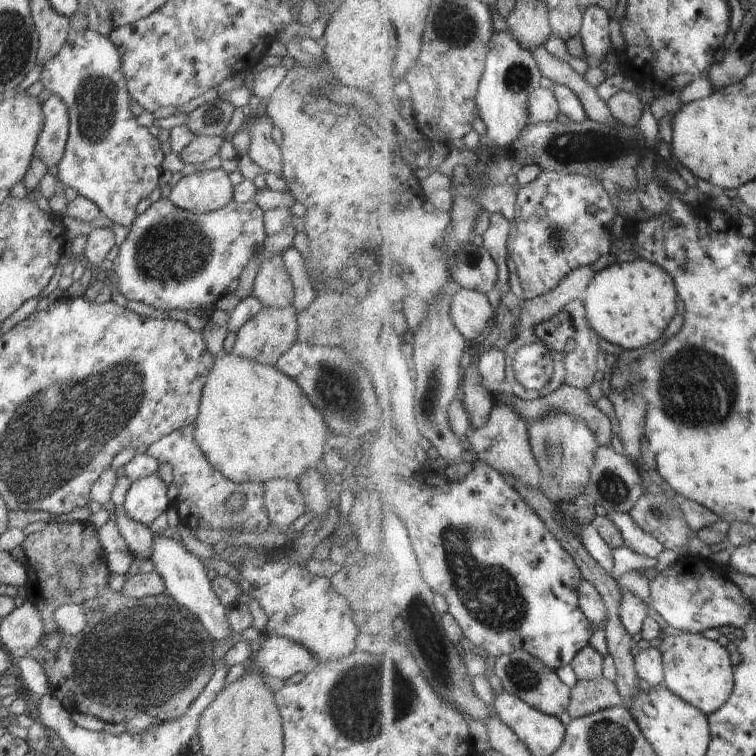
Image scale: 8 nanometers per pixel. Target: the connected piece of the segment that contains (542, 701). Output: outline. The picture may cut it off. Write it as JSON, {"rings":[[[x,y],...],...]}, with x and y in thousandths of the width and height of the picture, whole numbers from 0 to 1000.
{"rings":[[[684,861],[675,866],[660,869],[656,876],[655,889],[663,898],[667,913],[680,918],[685,925],[701,931],[710,939],[720,943],[741,947],[750,942],[757,933],[758,913],[751,905],[743,901],[743,897],[735,888],[720,880],[712,870],[694,861]]]}

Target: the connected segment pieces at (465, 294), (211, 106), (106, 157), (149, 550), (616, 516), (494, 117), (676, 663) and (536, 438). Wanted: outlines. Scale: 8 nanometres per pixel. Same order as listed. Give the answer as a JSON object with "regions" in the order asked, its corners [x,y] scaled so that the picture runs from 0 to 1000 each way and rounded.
{"regions":[[[[626,382],[608,384],[599,392],[599,426],[607,433],[611,443],[620,451],[635,442],[652,435],[655,410],[646,392]]],[[[287,128],[280,135],[272,135],[259,146],[254,146],[243,165],[259,180],[291,181],[302,169],[310,146],[311,142],[304,135]]],[[[112,37],[95,40],[79,70],[56,87],[52,107],[90,143],[91,183],[77,220],[79,238],[87,249],[101,251],[103,258],[119,265],[148,295],[172,300],[181,288],[181,271],[196,263],[221,231],[213,221],[217,209],[213,189],[198,177],[197,169],[181,164],[171,143],[173,128],[160,91],[159,74],[144,50]]],[[[163,669],[153,671],[153,689],[159,708],[167,717],[169,729],[177,738],[193,742],[200,738],[202,733],[202,713],[205,708],[201,706],[196,694],[188,694],[183,690],[175,689],[163,675]]],[[[807,679],[804,683],[817,693],[829,721],[841,731],[868,738],[881,731],[882,724],[866,708],[852,702],[833,679]]],[[[675,41],[652,49],[644,97],[640,98],[634,118],[634,143],[646,172],[632,204],[649,190],[675,193],[692,177],[692,172],[697,171],[705,159],[700,146],[700,131],[712,116],[716,116],[717,101],[718,94],[706,69],[694,66]]],[[[903,837],[881,841],[870,856],[880,880],[880,902],[888,915],[899,921],[913,933],[926,937],[939,947],[956,938],[972,917],[972,888],[963,857],[929,841],[927,837]]],[[[737,544],[701,563],[700,578],[708,603],[718,620],[720,651],[725,660],[739,664],[758,660],[767,651],[780,655],[782,623],[787,616],[788,595],[795,589],[771,557],[758,549]]]]}

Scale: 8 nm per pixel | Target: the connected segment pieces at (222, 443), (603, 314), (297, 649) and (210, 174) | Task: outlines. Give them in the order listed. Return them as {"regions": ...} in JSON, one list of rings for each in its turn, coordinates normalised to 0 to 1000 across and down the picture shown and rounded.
{"regions":[[[[307,467],[284,474],[267,516],[257,581],[275,611],[300,635],[319,640],[352,639],[358,634],[397,635],[406,622],[425,620],[434,566],[426,548],[411,534],[397,511],[362,484],[315,472]]],[[[845,341],[794,358],[782,372],[772,399],[790,442],[831,464],[868,455],[897,417],[899,396],[893,369],[878,354]]],[[[354,841],[344,860],[335,872],[335,882],[352,896],[381,899],[393,889],[399,889],[414,869],[390,848]]],[[[294,224],[259,226],[254,231],[245,228],[222,265],[239,278],[278,282],[308,266],[308,245]]]]}

